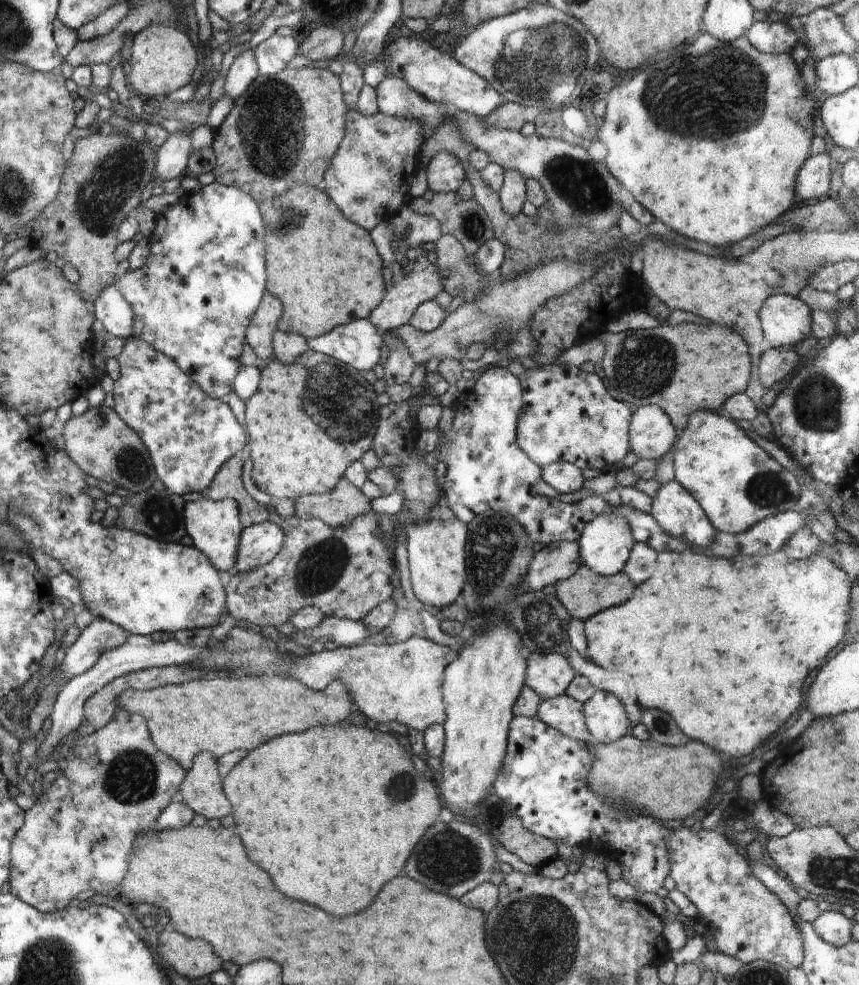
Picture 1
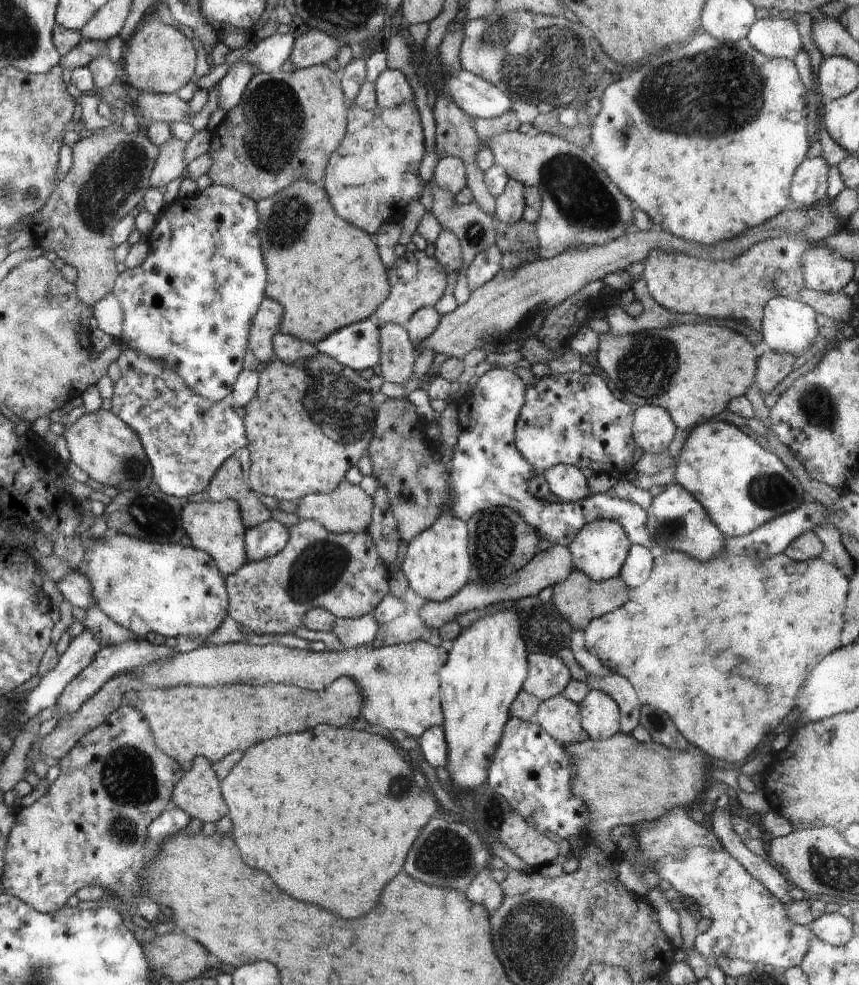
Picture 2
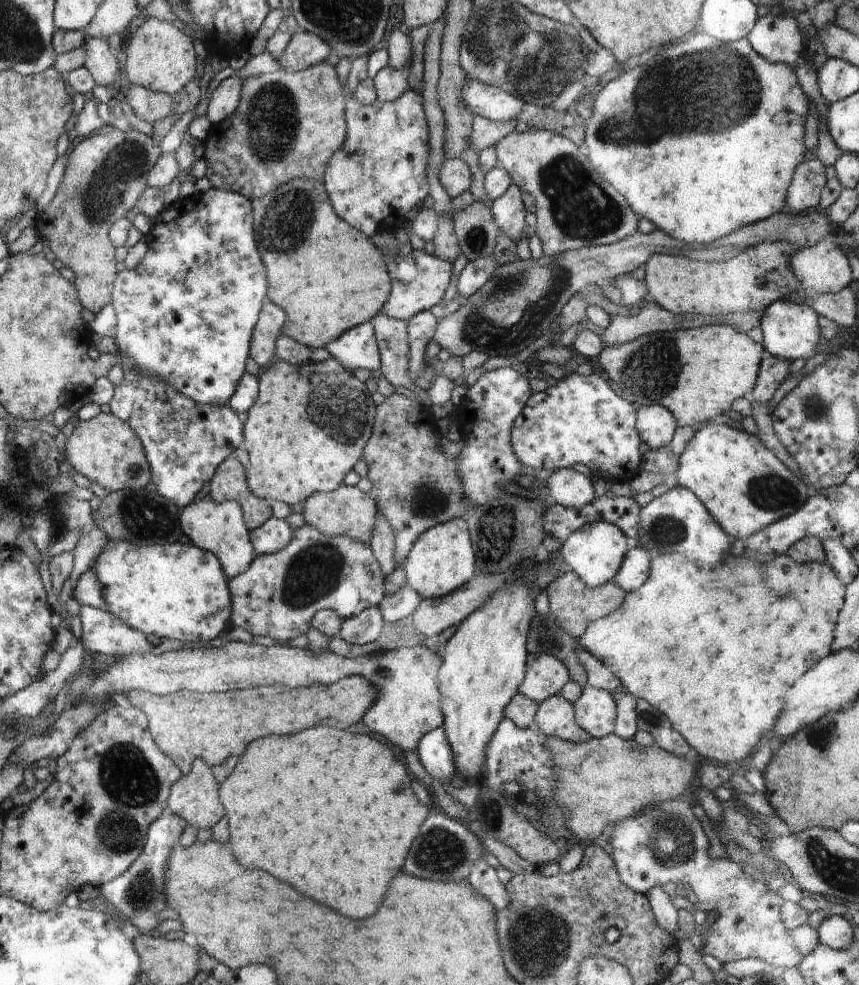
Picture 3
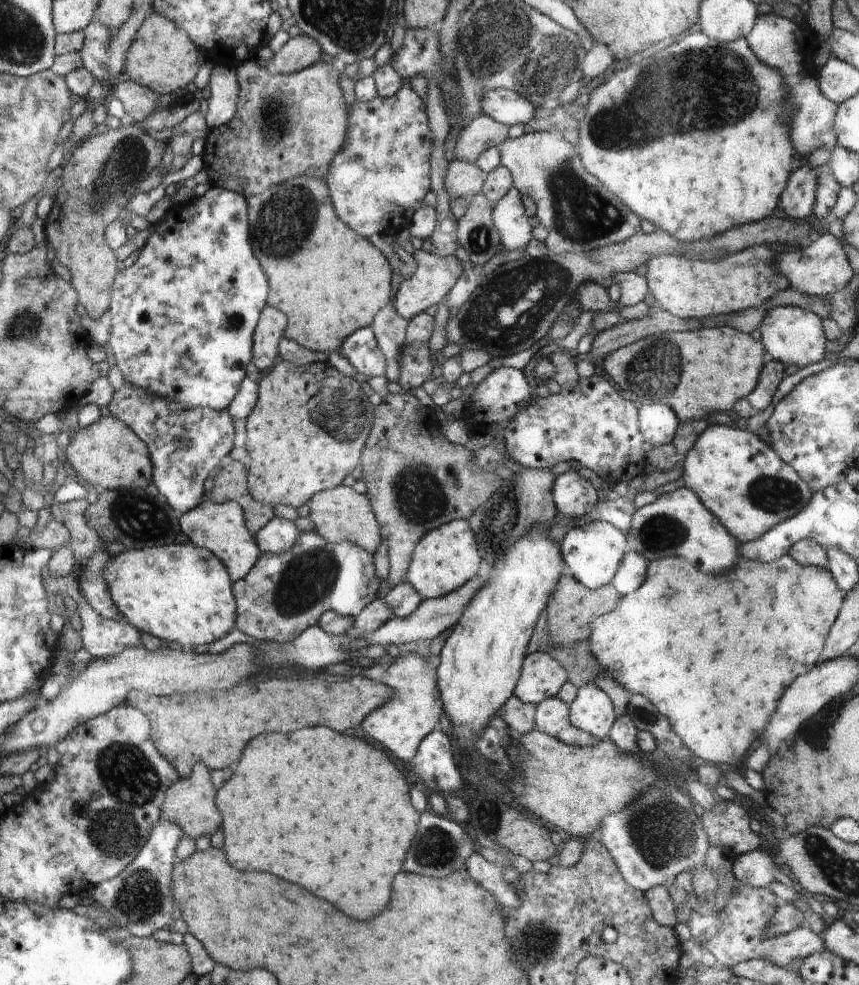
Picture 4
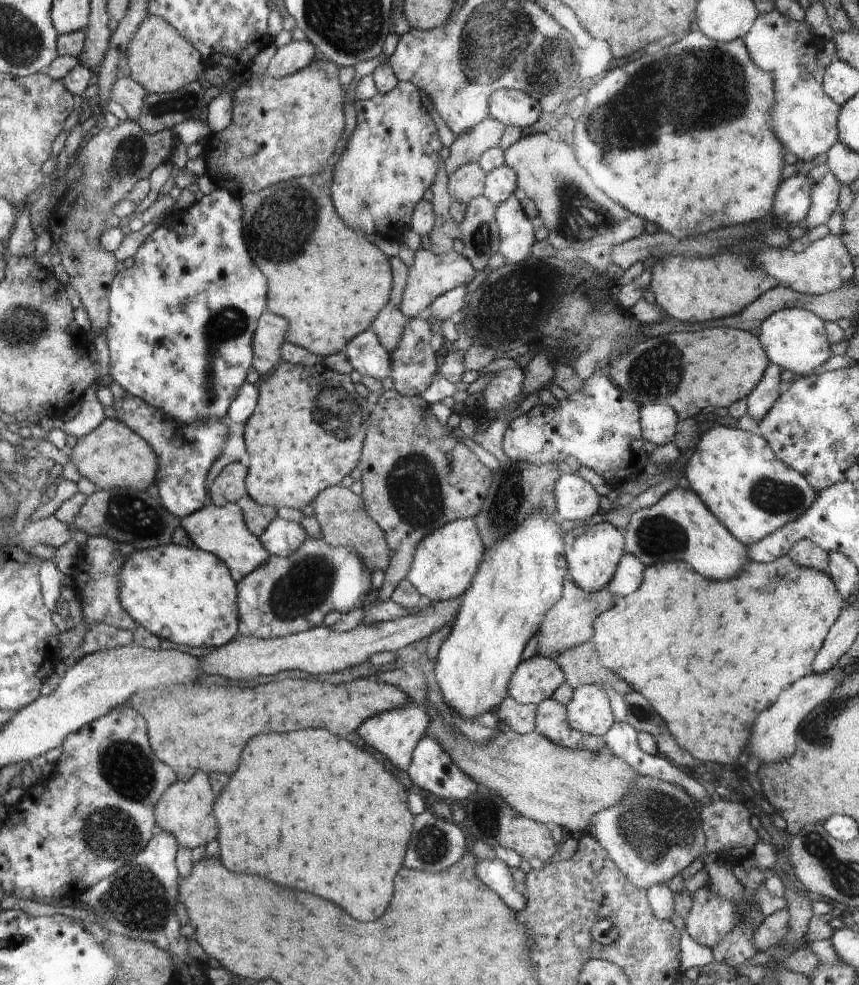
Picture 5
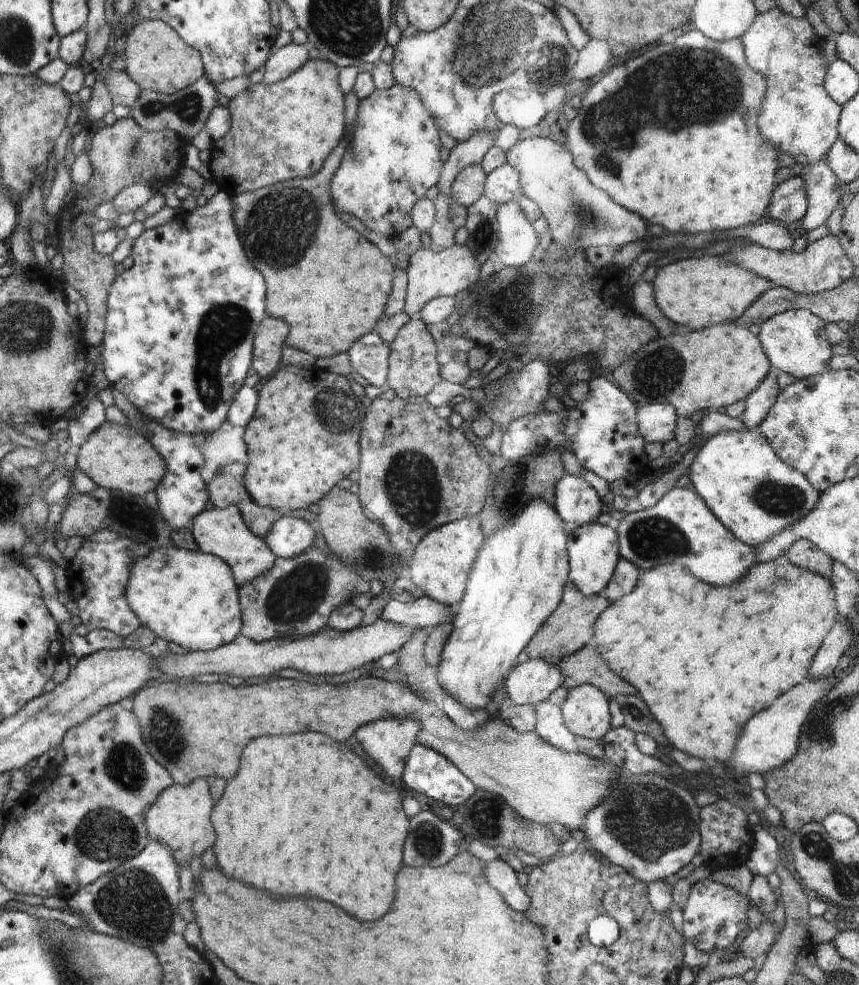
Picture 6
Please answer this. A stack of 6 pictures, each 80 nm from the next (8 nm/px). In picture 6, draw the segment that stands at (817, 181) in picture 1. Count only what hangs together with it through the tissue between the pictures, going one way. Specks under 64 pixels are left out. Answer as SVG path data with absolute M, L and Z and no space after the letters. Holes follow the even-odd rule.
M792 176L776 185L767 213L786 226L804 218L807 204L804 179Z

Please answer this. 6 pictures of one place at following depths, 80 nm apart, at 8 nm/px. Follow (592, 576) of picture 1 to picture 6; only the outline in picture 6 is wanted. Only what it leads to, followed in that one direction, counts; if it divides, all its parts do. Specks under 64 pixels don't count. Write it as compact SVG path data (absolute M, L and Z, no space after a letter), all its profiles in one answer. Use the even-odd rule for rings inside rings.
M568 582L559 608L547 618L539 632L531 638L531 644L528 645L530 659L546 659L558 665L563 658L591 644L595 636L595 622L608 605L608 598L602 593L588 597L582 594L574 584Z

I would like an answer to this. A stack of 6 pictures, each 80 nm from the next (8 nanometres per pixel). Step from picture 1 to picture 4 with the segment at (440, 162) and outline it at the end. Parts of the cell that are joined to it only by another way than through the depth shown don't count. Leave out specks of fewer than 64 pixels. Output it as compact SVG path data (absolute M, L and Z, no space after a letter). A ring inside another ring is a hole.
M453 159L449 161L444 186L451 200L471 198L481 192L484 179L485 174L476 163Z

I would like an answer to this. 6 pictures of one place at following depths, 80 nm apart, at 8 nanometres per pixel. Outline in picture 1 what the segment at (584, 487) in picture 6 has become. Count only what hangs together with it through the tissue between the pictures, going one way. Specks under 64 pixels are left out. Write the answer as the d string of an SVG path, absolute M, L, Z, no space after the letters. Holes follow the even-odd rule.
M556 461L550 465L544 465L543 479L544 482L548 482L550 486L556 488L560 494L576 492L584 484L579 467L566 461Z

